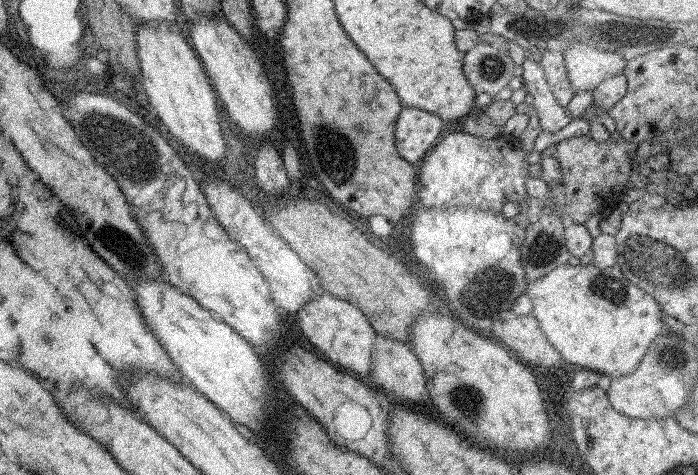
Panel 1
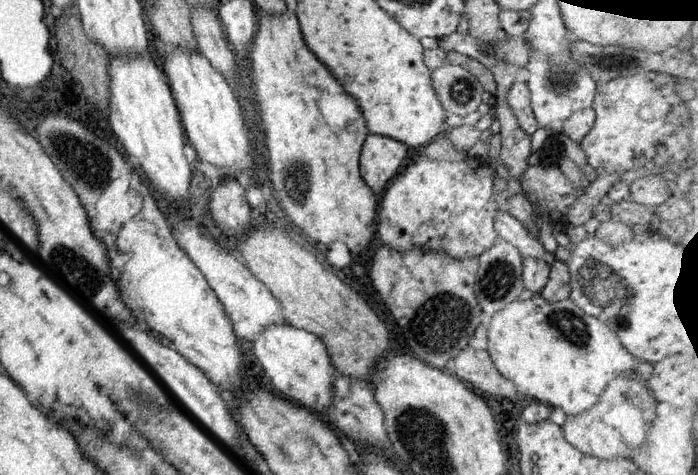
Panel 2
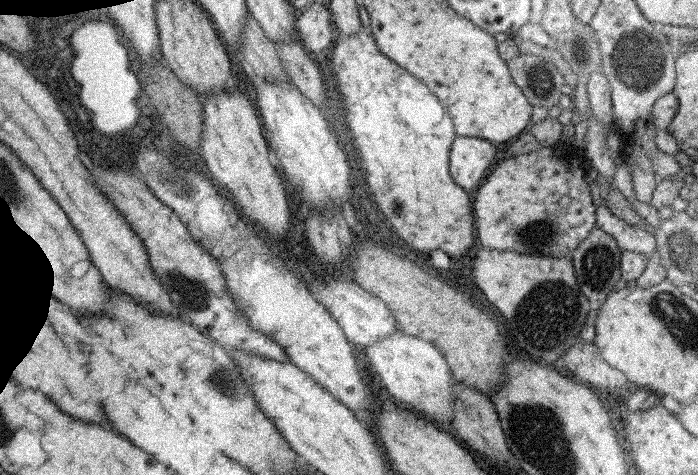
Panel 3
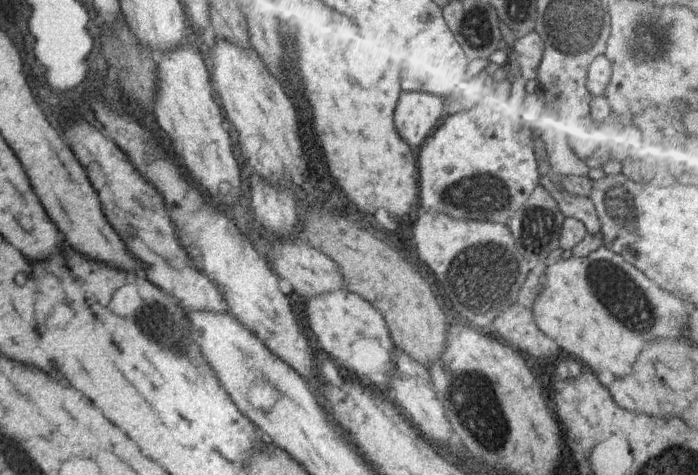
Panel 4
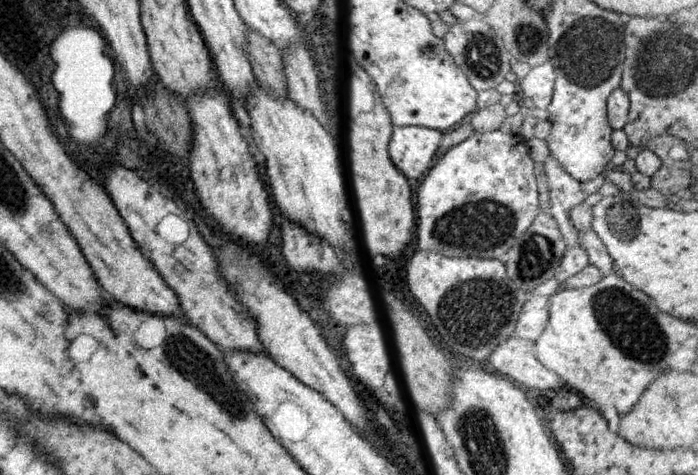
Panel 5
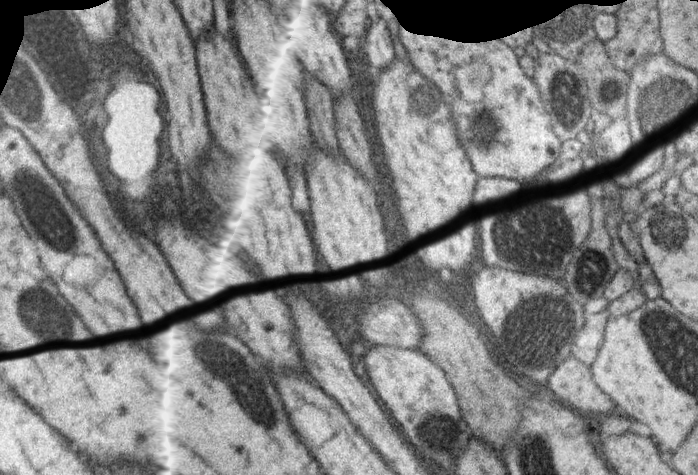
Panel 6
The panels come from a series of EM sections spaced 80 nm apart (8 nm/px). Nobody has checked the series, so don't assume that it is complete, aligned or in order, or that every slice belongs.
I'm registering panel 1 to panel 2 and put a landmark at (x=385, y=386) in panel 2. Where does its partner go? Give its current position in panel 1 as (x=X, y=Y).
(x=436, y=361)

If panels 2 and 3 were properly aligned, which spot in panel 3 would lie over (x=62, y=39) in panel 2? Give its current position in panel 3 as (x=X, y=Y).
(x=141, y=62)

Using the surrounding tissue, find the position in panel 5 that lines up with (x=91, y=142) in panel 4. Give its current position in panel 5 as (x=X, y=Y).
(x=113, y=172)

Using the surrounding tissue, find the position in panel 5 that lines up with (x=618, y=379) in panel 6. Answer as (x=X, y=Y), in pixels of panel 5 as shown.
(x=569, y=358)

